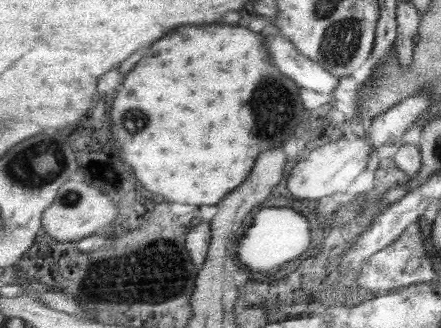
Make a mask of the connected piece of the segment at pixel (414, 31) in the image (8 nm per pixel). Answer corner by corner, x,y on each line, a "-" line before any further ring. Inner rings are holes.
413,2
398,3
398,37
396,56
402,68
410,68
414,61
415,45
419,34
422,16

